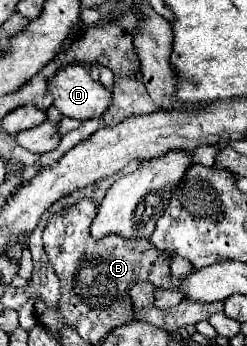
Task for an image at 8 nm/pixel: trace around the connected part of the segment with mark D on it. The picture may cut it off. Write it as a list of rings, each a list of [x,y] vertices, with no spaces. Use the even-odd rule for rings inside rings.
[[[67,64],[47,80],[53,106],[69,118],[99,118],[111,104],[111,92],[89,76],[83,64]]]

